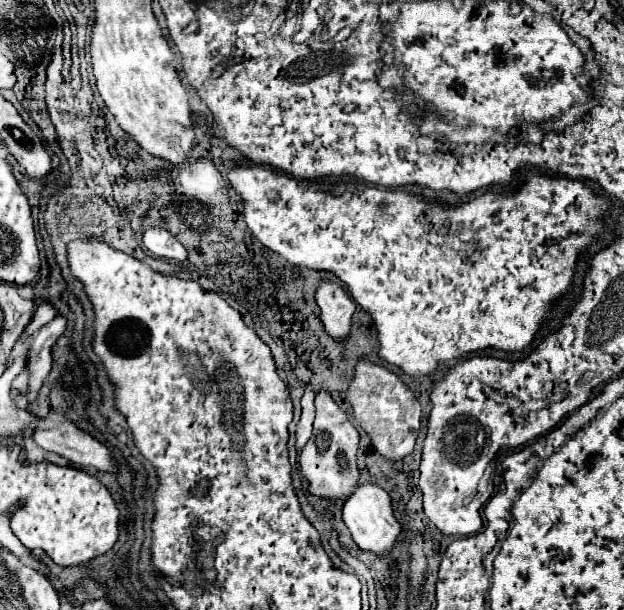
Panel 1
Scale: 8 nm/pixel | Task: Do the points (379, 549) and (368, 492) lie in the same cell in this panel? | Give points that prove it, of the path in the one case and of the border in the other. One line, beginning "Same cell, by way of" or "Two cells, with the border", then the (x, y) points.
Same cell, by way of (366, 521)

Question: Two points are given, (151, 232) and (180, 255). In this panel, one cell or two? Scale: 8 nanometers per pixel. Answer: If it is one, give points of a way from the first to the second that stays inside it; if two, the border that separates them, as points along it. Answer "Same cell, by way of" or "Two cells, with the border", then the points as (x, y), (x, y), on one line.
Same cell, by way of (161, 250)

